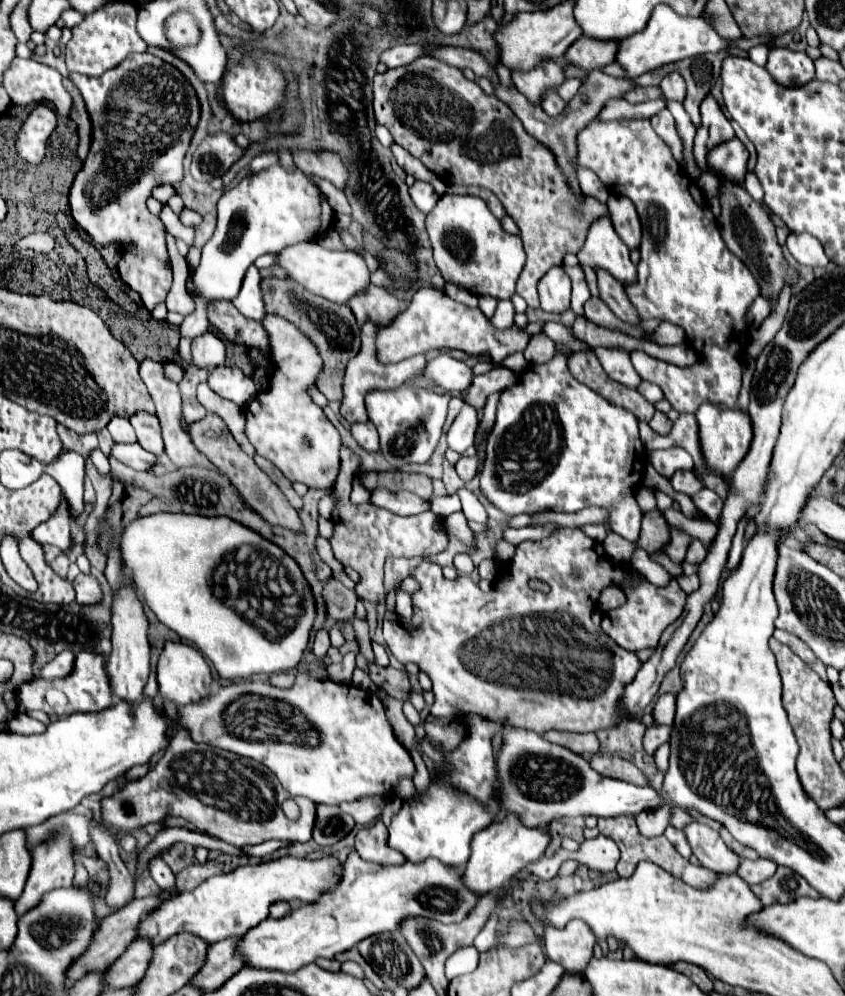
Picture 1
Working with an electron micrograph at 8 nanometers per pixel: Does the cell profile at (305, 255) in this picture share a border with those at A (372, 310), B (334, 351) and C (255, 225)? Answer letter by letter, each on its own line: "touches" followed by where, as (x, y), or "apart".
A: touches (360, 293)
B: touches (313, 292)
C: touches (295, 244)

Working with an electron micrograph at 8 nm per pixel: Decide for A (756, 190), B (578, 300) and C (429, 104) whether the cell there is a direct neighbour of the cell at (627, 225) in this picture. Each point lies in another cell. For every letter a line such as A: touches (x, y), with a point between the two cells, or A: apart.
A: apart
B: apart
C: touches (607, 208)

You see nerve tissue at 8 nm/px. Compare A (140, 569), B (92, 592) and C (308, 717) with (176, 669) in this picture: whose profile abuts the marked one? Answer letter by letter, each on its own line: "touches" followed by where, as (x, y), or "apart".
A: touches (202, 654)
B: apart
C: touches (193, 703)

